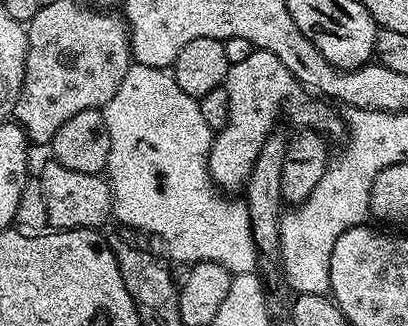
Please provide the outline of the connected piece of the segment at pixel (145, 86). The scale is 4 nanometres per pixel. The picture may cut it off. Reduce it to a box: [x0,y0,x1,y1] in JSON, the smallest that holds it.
[102,63,257,274]

